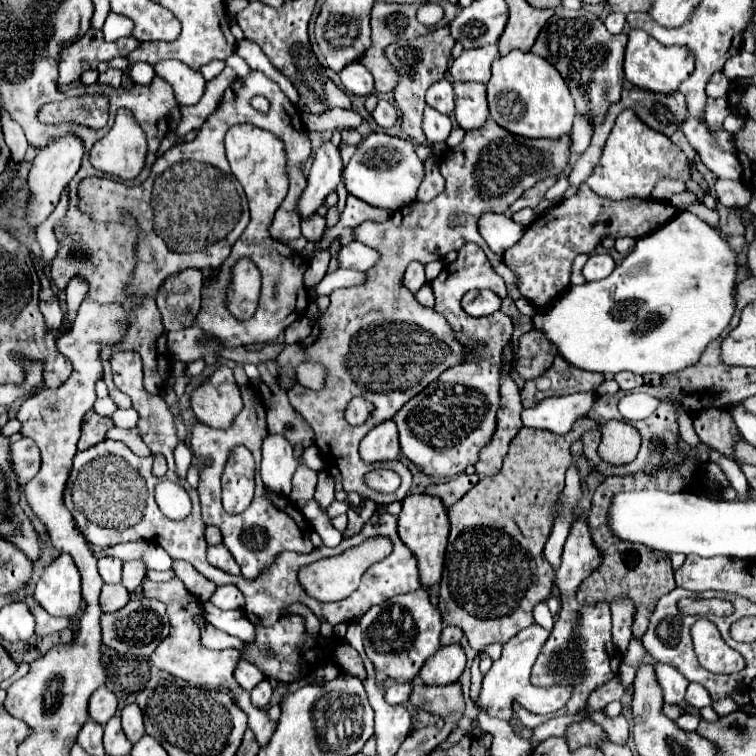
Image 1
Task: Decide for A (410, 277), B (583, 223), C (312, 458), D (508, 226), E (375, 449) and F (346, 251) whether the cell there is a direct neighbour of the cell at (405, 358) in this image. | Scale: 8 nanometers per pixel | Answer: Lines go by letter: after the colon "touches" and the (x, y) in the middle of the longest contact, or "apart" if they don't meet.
A: touches (404, 272)
B: touches (510, 270)
C: touches (321, 455)
D: touches (481, 234)
E: touches (364, 437)
F: touches (373, 249)

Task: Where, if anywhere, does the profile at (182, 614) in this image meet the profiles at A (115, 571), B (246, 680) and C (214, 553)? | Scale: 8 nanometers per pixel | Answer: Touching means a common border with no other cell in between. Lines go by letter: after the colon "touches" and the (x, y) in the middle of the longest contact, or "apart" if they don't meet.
A: apart
B: touches (237, 681)
C: apart

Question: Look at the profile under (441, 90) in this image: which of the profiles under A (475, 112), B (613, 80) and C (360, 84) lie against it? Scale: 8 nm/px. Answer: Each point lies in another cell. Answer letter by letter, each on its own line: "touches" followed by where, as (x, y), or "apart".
A: touches (454, 97)
B: apart
C: apart

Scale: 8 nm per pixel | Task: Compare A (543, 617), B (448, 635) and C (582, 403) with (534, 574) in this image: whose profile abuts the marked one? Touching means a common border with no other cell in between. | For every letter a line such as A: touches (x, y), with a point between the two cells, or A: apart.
A: touches (533, 608)
B: touches (457, 627)
C: touches (552, 431)

